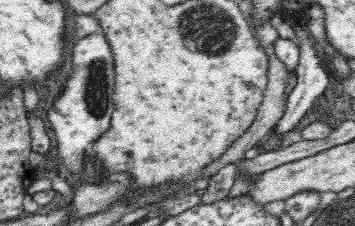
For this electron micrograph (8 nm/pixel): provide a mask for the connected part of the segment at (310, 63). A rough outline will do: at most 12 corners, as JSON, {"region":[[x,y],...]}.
{"region":[[304,21],[299,36],[297,83],[287,96],[274,136],[295,127],[326,91],[320,67]]}

